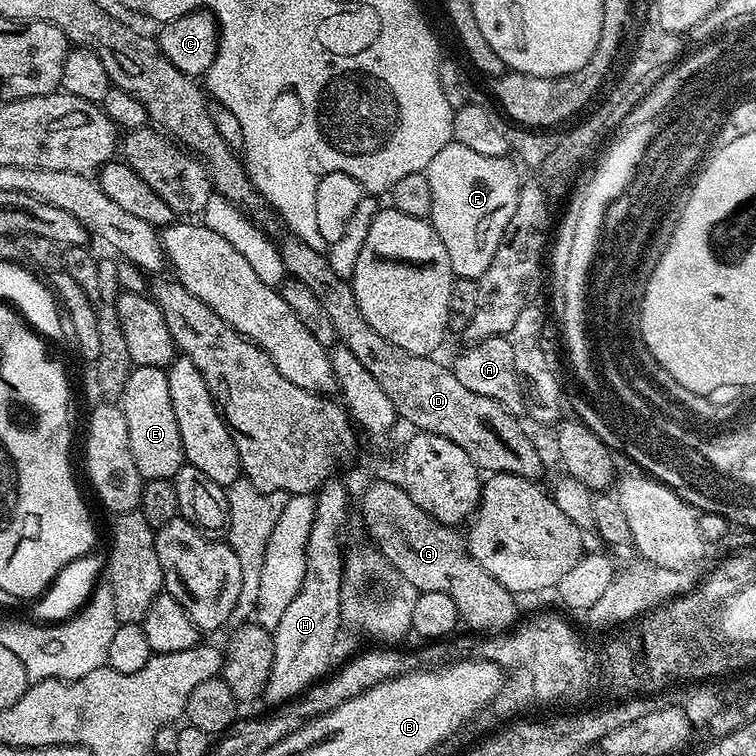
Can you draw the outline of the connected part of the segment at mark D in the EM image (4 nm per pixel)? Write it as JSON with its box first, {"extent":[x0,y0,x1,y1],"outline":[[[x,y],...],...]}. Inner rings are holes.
{"extent":[278,235,544,481],"outline":[[[285,235],[284,241],[278,244],[278,260],[288,271],[287,275],[310,286],[314,298],[322,302],[322,310],[330,317],[339,343],[350,346],[350,350],[374,379],[382,385],[383,392],[394,402],[394,410],[401,421],[413,424],[413,429],[430,434],[438,434],[442,438],[450,438],[454,446],[462,446],[466,454],[470,454],[470,462],[474,462],[481,473],[495,474],[505,472],[521,476],[527,480],[539,481],[544,472],[544,460],[536,449],[536,444],[524,433],[517,417],[508,412],[494,398],[486,398],[483,394],[474,394],[474,390],[462,386],[447,363],[439,364],[432,356],[415,356],[402,346],[394,346],[366,318],[362,318],[362,310],[358,310],[358,298],[354,298],[354,290],[349,281],[338,278],[330,266],[324,252],[306,246],[296,236]]]}

